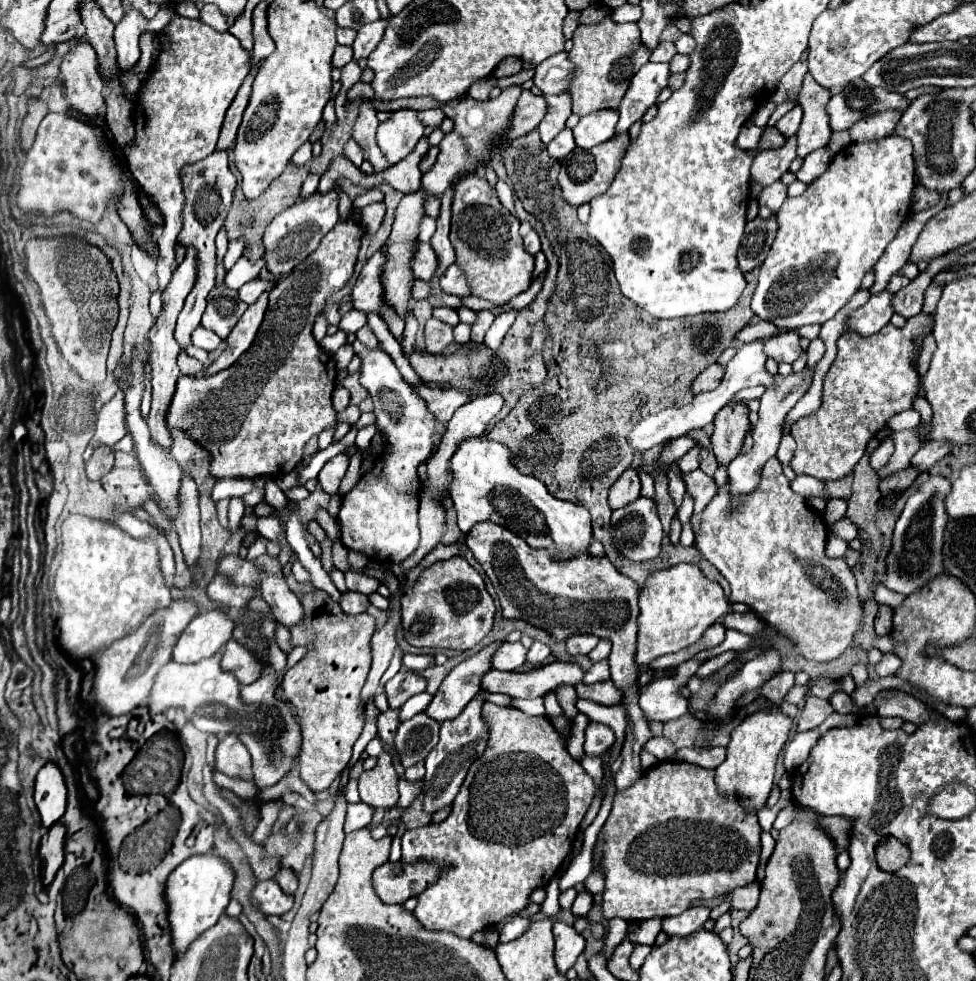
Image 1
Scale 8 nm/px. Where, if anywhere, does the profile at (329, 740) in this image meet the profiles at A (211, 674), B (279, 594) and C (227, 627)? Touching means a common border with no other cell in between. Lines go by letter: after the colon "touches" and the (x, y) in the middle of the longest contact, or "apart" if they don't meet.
A: touches (300, 728)
B: touches (302, 613)
C: apart

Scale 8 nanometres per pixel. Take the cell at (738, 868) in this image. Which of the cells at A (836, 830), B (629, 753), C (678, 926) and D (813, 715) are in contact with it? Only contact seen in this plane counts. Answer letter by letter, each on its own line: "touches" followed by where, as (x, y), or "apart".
A: apart
B: touches (633, 784)
C: touches (680, 913)
D: apart

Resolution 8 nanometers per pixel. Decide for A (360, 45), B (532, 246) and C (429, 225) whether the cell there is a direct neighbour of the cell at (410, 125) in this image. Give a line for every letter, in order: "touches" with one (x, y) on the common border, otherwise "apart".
A: apart
B: apart
C: apart

